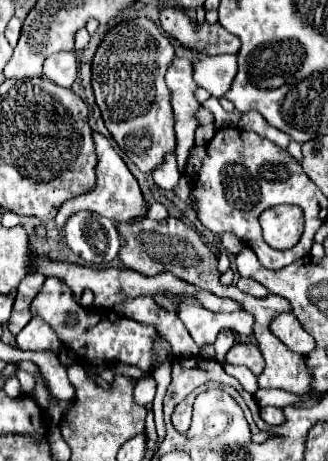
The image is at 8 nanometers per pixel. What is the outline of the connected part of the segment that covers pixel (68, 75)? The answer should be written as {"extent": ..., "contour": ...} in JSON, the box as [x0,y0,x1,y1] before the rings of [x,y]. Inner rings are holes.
{"extent":[45,53,77,87],"contour":[[[55,53],[45,59],[45,77],[57,83],[59,87],[71,87],[77,79],[77,55],[69,53]]]}

